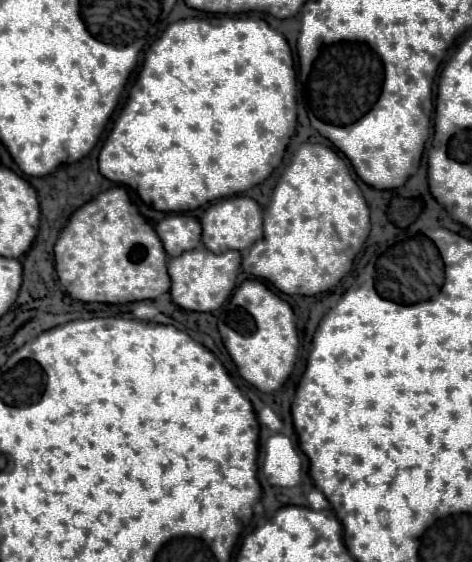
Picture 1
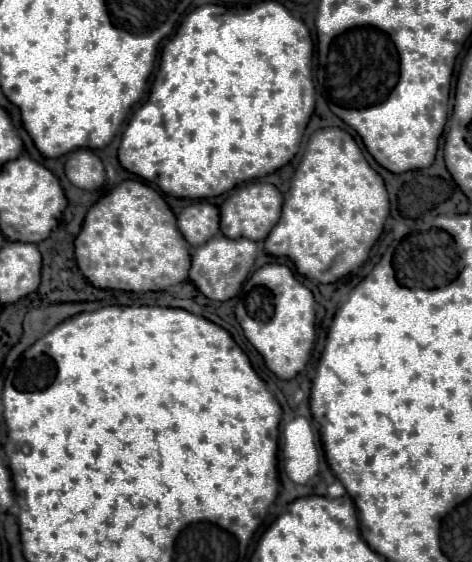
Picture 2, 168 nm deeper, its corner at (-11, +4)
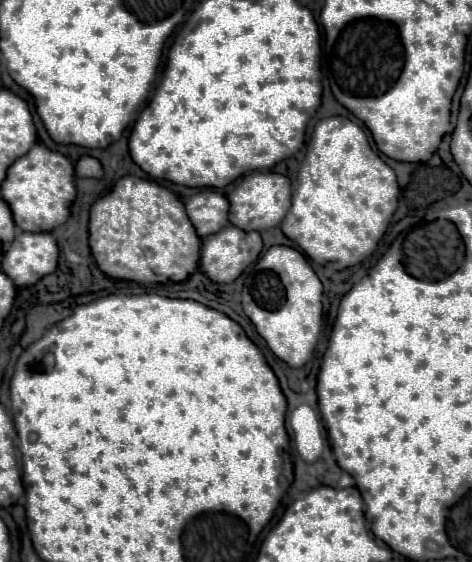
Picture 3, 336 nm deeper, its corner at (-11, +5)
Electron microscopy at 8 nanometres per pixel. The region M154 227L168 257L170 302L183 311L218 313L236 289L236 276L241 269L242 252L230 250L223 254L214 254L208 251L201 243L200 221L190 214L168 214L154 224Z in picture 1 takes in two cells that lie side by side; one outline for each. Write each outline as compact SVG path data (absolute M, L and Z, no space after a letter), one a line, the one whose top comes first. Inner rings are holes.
M168 214L154 227L168 258L202 246L200 221L190 214Z
M201 246L167 259L167 272L171 281L168 298L183 311L218 313L236 289L237 275L241 269L242 252L230 250L214 254Z

